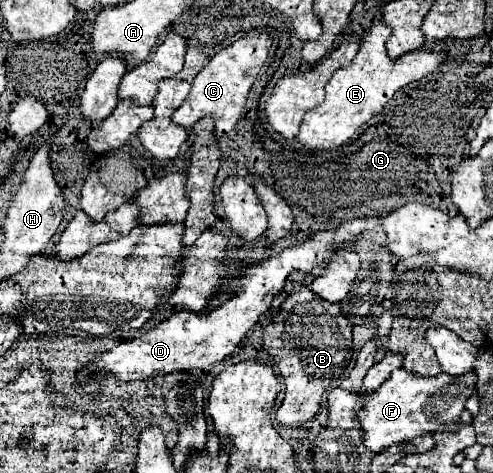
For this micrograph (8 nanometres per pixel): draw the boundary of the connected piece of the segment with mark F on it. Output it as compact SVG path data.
M405 368L395 370L389 376L389 382L383 382L379 386L379 390L375 390L373 396L365 400L365 406L359 412L359 422L361 422L361 428L365 432L365 446L371 452L381 452L383 448L389 448L391 444L397 444L401 440L417 440L425 434L437 432L439 428L447 428L449 432L453 428L459 428L461 426L459 416L465 410L465 402L475 394L475 390L477 390L475 370L471 370L469 374L461 374L461 378L453 378L451 374L445 374L445 372L441 372L433 378L423 378L415 372L407 372Z

